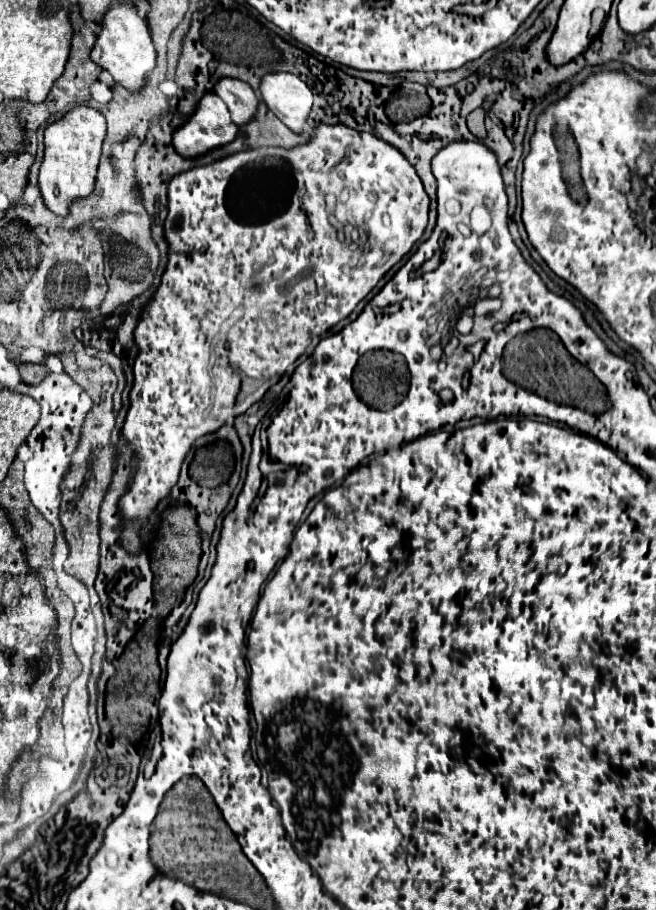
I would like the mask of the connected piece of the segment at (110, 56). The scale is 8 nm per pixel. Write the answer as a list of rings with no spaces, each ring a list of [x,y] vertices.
[[[124,2],[124,4],[114,4],[110,12],[104,16],[104,22],[100,26],[102,30],[92,50],[92,60],[100,68],[108,70],[116,80],[116,84],[124,86],[128,92],[140,92],[146,86],[148,72],[156,66],[156,50],[146,22],[138,16],[132,4]]]

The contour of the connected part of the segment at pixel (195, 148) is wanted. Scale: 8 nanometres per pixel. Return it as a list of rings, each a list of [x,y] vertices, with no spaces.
[[[208,92],[192,118],[174,132],[174,148],[182,158],[196,158],[230,144],[236,134],[238,126],[230,120],[226,104],[220,96]]]

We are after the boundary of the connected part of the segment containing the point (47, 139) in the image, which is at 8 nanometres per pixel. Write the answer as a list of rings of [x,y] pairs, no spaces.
[[[76,106],[60,120],[52,122],[44,132],[44,162],[38,174],[38,188],[46,208],[56,216],[68,216],[76,198],[92,194],[96,184],[96,170],[100,160],[100,148],[106,136],[104,116],[90,106]]]

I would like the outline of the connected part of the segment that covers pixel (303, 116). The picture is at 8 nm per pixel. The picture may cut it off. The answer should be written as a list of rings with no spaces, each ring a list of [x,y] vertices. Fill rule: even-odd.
[[[266,74],[260,84],[266,106],[296,134],[304,132],[304,124],[312,108],[312,90],[294,74]]]

